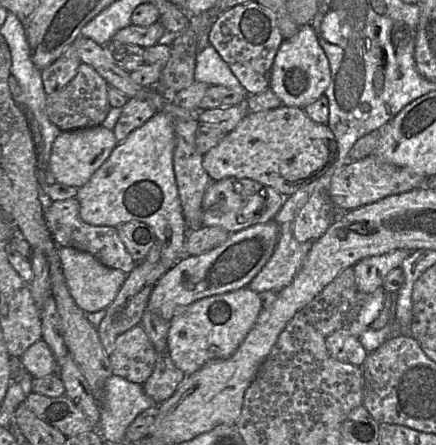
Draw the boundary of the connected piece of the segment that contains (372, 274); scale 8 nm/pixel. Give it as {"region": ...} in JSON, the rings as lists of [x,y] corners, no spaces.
{"region":[[[399,249],[381,256],[369,257],[356,263],[353,270],[357,289],[362,293],[373,293],[382,287],[388,273],[400,267],[412,252]]]}

